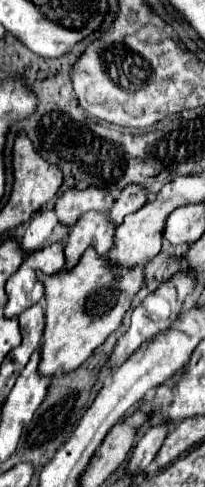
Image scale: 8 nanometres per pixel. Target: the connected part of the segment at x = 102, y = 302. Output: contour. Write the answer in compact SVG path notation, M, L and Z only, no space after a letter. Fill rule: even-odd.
M88 249L72 271L62 271L62 275L38 273L46 301L46 327L38 367L40 375L52 377L56 371L62 371L64 375L76 371L76 367L80 367L92 351L120 327L132 297L142 287L142 269L144 267L122 271L112 265L108 257L98 257L96 251Z

